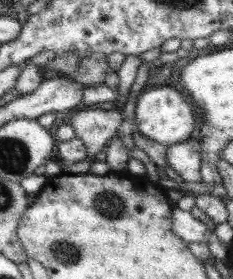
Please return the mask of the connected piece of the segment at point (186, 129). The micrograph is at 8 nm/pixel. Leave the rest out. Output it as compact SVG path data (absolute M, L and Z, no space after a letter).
M152 85L149 90L145 90L137 96L135 125L137 126L136 130L151 142L165 144L166 146L183 143L195 130L193 108L174 88L166 85Z

